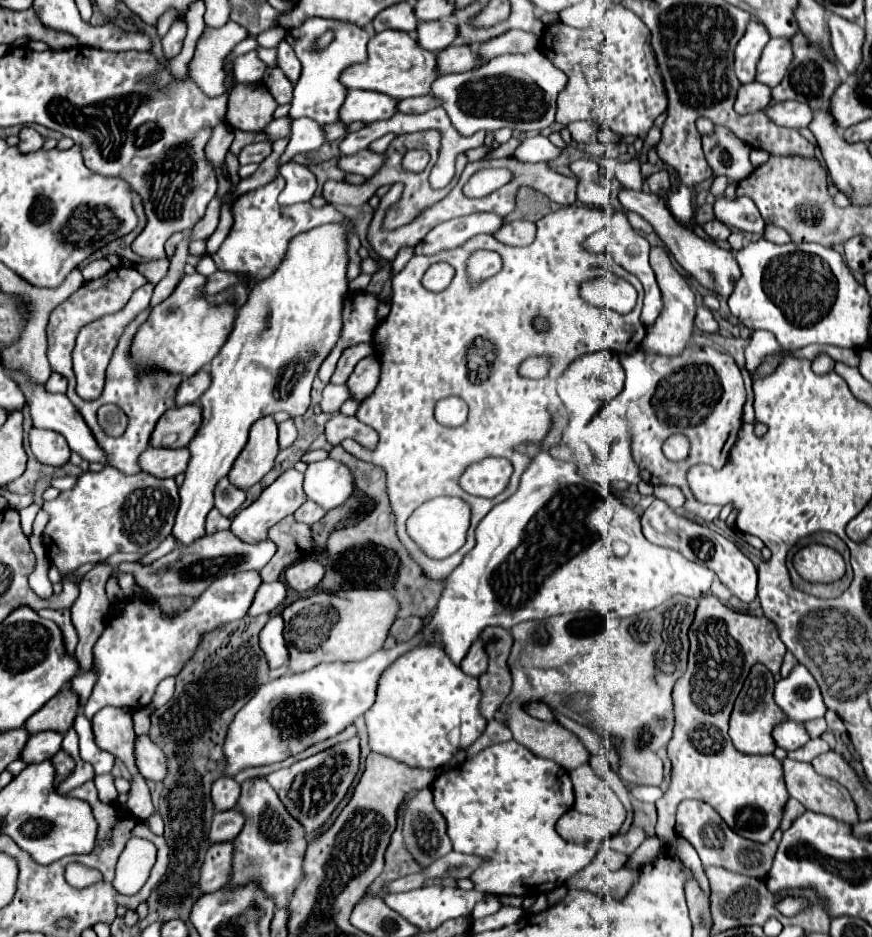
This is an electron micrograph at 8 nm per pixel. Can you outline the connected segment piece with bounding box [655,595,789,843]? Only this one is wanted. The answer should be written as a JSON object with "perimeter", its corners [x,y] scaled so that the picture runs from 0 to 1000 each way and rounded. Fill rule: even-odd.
{"perimeter":[[[808,635],[802,639],[797,661],[790,669],[790,708],[788,716],[781,725],[776,725],[772,735],[772,761],[774,761],[774,776],[772,787],[765,795],[765,804],[769,810],[769,836],[760,851],[751,857],[753,861],[753,889],[756,891],[772,891],[772,874],[776,859],[786,853],[799,853],[806,857],[813,857],[827,874],[843,885],[854,895],[877,900],[884,895],[886,887],[896,878],[898,859],[905,853],[905,846],[900,842],[898,834],[898,819],[886,806],[852,806],[847,804],[836,789],[834,772],[836,763],[841,759],[841,750],[850,737],[850,731],[854,723],[859,720],[859,714],[866,708],[875,708],[884,718],[893,718],[896,705],[900,700],[900,688],[893,682],[893,676],[889,667],[884,667],[877,658],[861,658],[852,654],[843,654],[836,648],[827,646],[827,641],[818,635]]]}

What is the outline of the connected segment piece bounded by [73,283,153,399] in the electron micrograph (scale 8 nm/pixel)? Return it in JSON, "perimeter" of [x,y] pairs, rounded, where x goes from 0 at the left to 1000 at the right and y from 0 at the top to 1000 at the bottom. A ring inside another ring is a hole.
{"perimeter":[[[169,302],[164,304],[162,308],[157,308],[153,313],[153,317],[148,319],[148,323],[136,332],[136,334],[130,334],[130,336],[120,336],[120,338],[114,338],[104,345],[100,345],[91,358],[88,358],[87,368],[84,372],[84,395],[87,402],[87,418],[91,419],[91,424],[95,426],[111,426],[118,417],[118,407],[120,407],[120,394],[125,390],[125,383],[130,379],[130,372],[143,351],[143,347],[157,336],[162,334],[164,330],[171,328],[171,321],[173,321],[173,313],[175,313],[175,304]]]}

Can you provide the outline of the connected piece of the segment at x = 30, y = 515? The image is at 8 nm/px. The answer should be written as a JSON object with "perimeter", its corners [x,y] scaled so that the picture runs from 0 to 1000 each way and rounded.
{"perimeter":[[[36,537],[33,541],[29,541],[29,543],[22,545],[22,550],[24,550],[24,562],[26,562],[26,567],[31,571],[36,571],[36,560],[38,560],[38,554],[40,554],[42,545],[45,545],[45,539],[42,537]]]}

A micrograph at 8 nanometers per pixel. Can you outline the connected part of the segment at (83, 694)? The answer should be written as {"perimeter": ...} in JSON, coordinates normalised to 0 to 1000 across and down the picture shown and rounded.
{"perimeter":[[[107,714],[102,718],[91,718],[81,727],[81,735],[91,742],[91,755],[95,755],[100,750],[100,744],[102,744],[107,731],[109,731],[109,716]]]}

